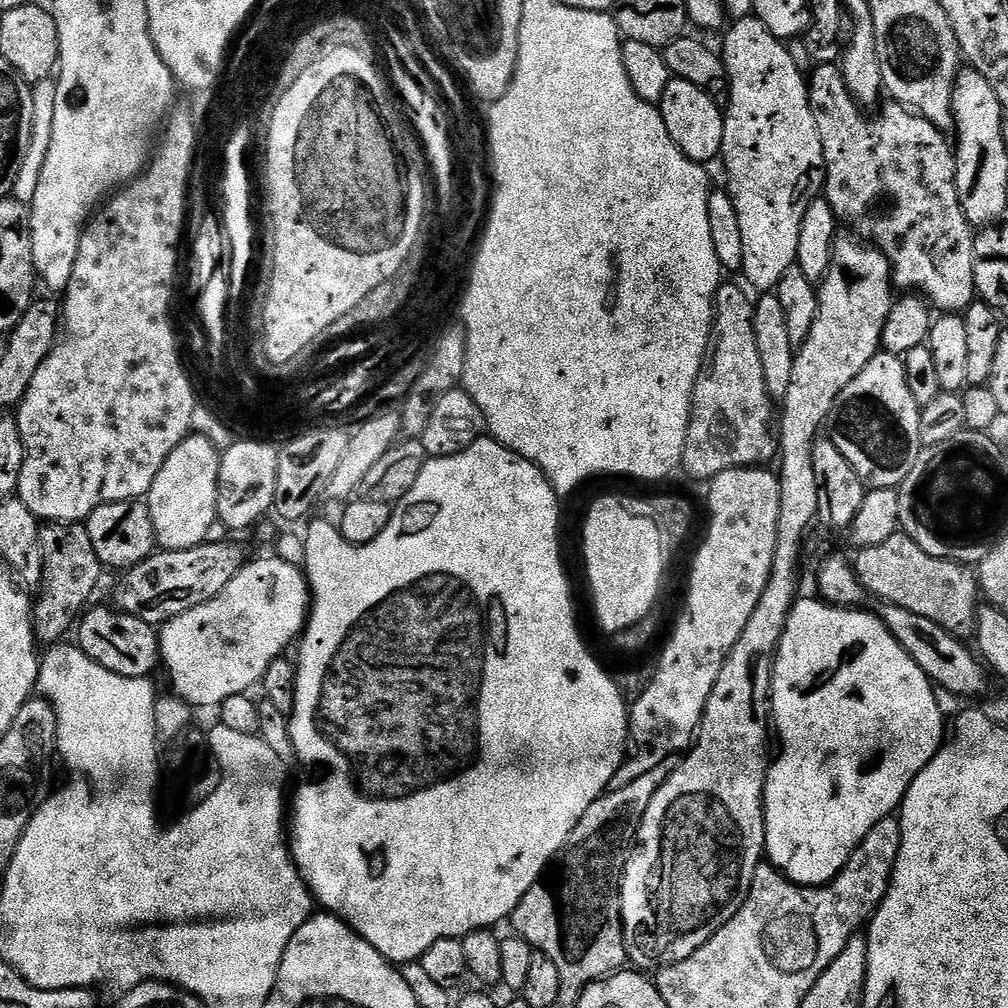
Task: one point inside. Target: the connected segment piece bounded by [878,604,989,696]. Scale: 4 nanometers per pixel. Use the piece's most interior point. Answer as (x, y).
(945, 659)

